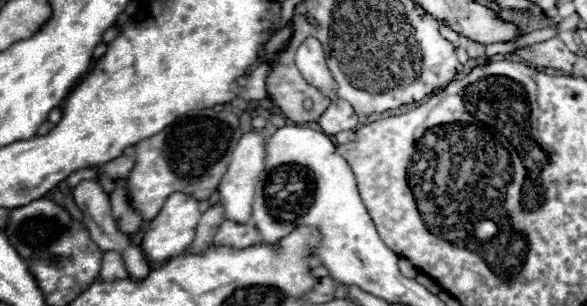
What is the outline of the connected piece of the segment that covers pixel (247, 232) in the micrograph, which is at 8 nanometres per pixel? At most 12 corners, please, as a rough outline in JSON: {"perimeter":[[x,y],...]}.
{"perimeter":[[226,219],[214,245],[250,247],[260,241],[252,223]]}

